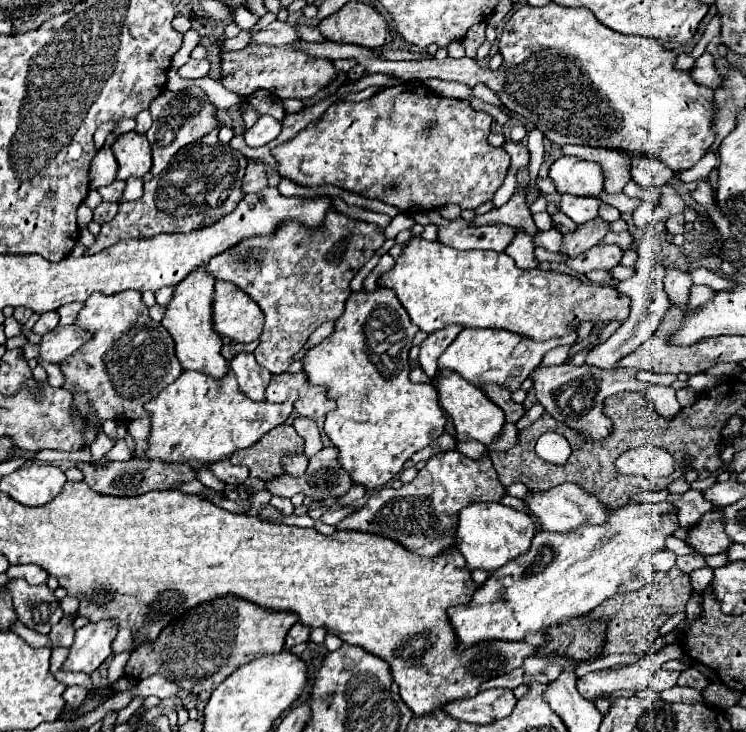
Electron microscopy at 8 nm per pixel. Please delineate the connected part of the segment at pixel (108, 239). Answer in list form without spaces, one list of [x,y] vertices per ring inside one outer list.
[[[222,122],[216,124],[212,132],[178,150],[170,164],[152,180],[144,182],[144,194],[140,200],[122,202],[118,214],[108,224],[102,224],[96,242],[86,248],[86,254],[100,252],[126,238],[150,238],[162,232],[188,234],[198,228],[216,224],[222,216],[230,214],[238,202],[244,198],[242,178],[246,168],[246,158],[234,150],[230,144],[218,140]]]

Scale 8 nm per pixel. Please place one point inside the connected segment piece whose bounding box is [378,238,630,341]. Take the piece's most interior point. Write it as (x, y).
(438, 285)

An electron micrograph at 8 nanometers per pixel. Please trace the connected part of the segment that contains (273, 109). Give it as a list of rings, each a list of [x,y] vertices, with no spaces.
[[[256,90],[254,94],[252,94],[248,98],[248,102],[250,102],[250,106],[258,112],[258,114],[270,114],[270,116],[274,116],[276,120],[284,120],[284,116],[286,116],[286,110],[284,110],[284,106],[282,106],[282,100],[278,98],[278,96],[274,96],[274,94],[270,94],[268,90]]]

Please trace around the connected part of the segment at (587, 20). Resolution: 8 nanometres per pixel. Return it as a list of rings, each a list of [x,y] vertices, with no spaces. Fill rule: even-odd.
[[[550,2],[542,8],[536,6],[522,6],[518,8],[512,18],[506,22],[502,38],[500,38],[500,54],[504,58],[502,66],[496,71],[485,71],[480,68],[474,59],[467,56],[463,58],[444,58],[444,60],[386,60],[376,50],[368,50],[364,46],[350,46],[338,42],[306,42],[296,40],[288,44],[294,50],[302,50],[304,54],[314,54],[316,58],[328,60],[354,60],[360,64],[366,74],[382,72],[396,76],[400,80],[424,82],[426,78],[442,78],[442,80],[456,80],[468,86],[484,82],[492,88],[502,104],[530,120],[548,140],[558,146],[564,144],[586,144],[586,146],[602,146],[602,148],[618,148],[630,150],[636,154],[646,154],[648,158],[664,162],[670,170],[680,172],[692,168],[710,148],[714,142],[714,132],[710,130],[712,120],[712,90],[706,86],[698,86],[688,72],[674,70],[676,54],[666,50],[654,38],[644,36],[624,36],[618,34],[596,20],[596,16],[588,8],[568,8],[556,2]]]

